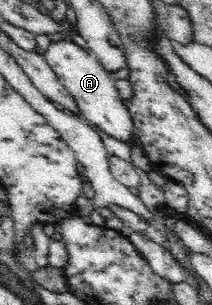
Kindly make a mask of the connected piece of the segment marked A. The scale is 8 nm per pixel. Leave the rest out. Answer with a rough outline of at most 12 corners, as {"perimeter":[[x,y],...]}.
{"perimeter":[[70,39],[45,59],[85,121],[133,145],[132,115],[116,81]]}

